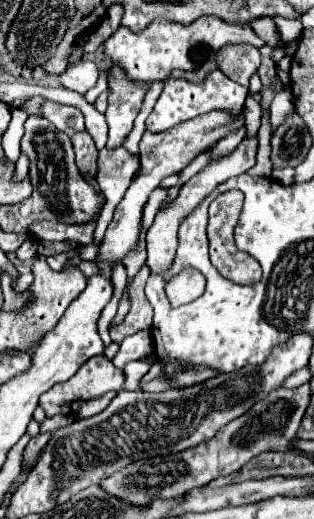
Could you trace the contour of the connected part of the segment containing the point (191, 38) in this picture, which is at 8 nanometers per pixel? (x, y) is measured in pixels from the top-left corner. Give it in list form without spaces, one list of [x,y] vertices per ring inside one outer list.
[[[200,17],[190,25],[178,25],[176,21],[158,19],[150,23],[142,33],[134,33],[132,29],[118,27],[118,31],[104,43],[104,53],[110,61],[118,63],[128,77],[136,81],[164,81],[170,77],[174,69],[180,71],[192,71],[192,55],[202,61],[202,55],[208,51],[218,51],[226,43],[252,43],[260,47],[266,45],[264,39],[258,39],[258,35],[248,25],[230,25],[222,21],[220,17]]]

